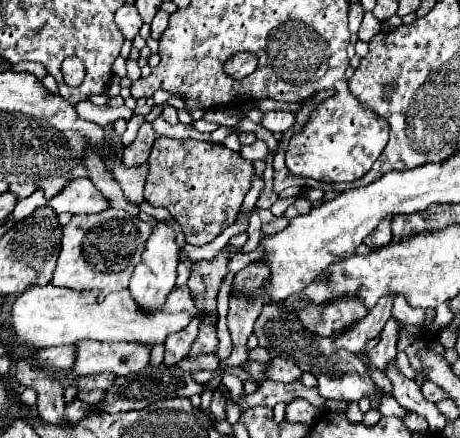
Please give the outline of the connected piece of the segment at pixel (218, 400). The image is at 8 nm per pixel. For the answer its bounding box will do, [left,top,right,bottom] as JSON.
[210,391,226,421]

